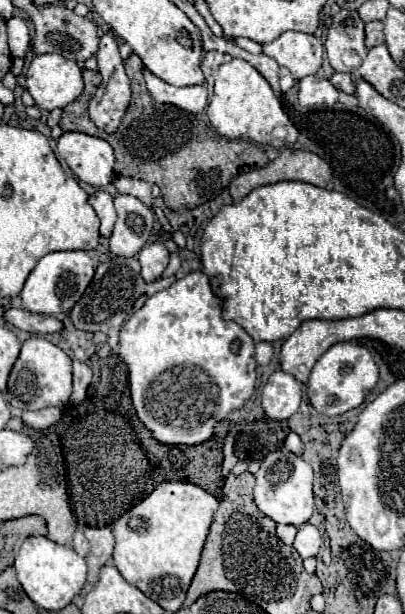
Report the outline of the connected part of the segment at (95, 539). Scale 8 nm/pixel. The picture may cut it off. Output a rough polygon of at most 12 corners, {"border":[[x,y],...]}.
{"border":[[86,527],[88,581],[96,583],[100,567],[112,557],[110,527]]}

